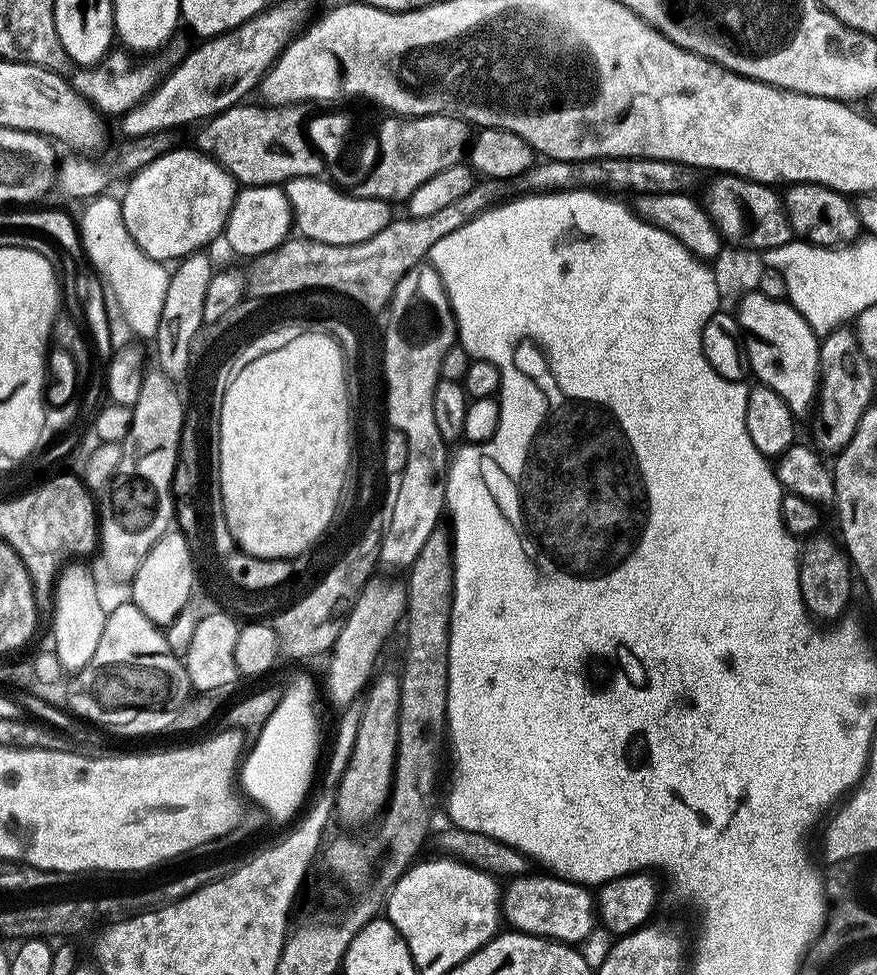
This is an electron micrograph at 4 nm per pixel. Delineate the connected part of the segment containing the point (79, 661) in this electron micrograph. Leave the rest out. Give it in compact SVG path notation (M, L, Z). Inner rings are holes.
M69 563L56 577L55 612L50 616L52 640L56 643L56 660L68 674L81 672L86 662L94 658L94 650L98 650L98 638L102 638L104 624L108 621L108 613L102 610L98 593L94 591L92 573L80 564L83 563Z

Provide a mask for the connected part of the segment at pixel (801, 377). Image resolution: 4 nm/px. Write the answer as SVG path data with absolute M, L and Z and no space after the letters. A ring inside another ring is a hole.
M755 290L747 292L740 298L734 309L736 309L736 320L740 323L741 330L744 331L742 347L746 353L746 364L751 375L753 372L759 383L774 390L774 394L778 394L782 398L782 402L786 402L786 406L790 406L793 417L801 418L800 416L806 415L808 411L811 413L822 379L820 375L821 337L817 336L813 328L806 322L806 318L802 318L802 314L798 314L796 307L789 304L787 299L766 298L766 294Z

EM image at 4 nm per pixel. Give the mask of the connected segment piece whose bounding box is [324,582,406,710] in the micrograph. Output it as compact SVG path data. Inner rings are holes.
M370 582L360 593L354 606L348 612L335 644L332 645L328 660L328 677L324 684L328 687L328 700L337 704L337 709L343 710L349 704L355 704L361 699L374 673L377 671L376 659L388 640L388 635L396 626L396 622L405 617L406 598L403 593L392 594L388 584Z

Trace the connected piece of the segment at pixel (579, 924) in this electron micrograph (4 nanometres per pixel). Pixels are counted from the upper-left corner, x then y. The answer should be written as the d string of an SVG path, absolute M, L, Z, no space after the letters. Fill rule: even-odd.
M529 874L517 876L507 881L502 892L502 916L508 920L513 929L517 932L525 932L531 936L545 936L547 940L558 940L573 946L579 945L579 940L584 940L592 932L592 927L598 924L598 904L587 887L583 884L575 884L573 880L562 880L555 874L543 874L536 876Z

